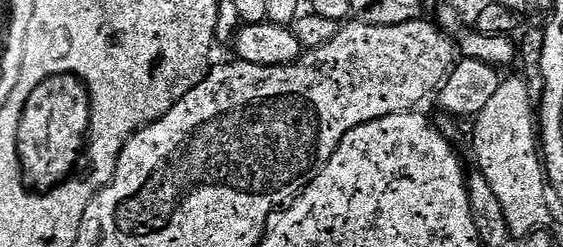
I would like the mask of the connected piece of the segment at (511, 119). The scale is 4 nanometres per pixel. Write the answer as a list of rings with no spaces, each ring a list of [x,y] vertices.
[[[522,76],[511,77],[508,79],[500,80],[499,86],[497,87],[497,95],[493,95],[493,99],[489,99],[486,105],[483,106],[482,113],[478,114],[477,122],[478,132],[485,135],[485,148],[482,150],[483,157],[487,163],[487,174],[490,174],[490,181],[494,181],[495,190],[498,190],[498,195],[505,202],[506,210],[509,211],[510,221],[516,225],[517,228],[531,227],[534,224],[541,224],[546,226],[547,220],[547,193],[543,190],[543,173],[544,170],[541,168],[541,157],[537,152],[537,145],[535,149],[535,131],[537,132],[537,115],[533,110],[533,100],[530,95],[529,87],[527,86],[526,80]]]

